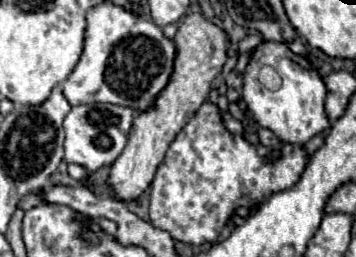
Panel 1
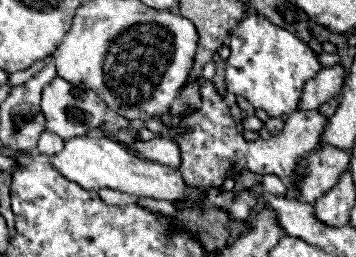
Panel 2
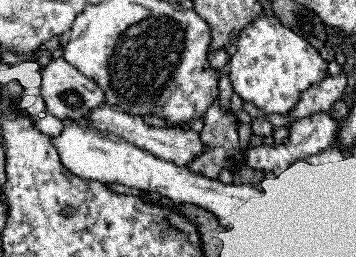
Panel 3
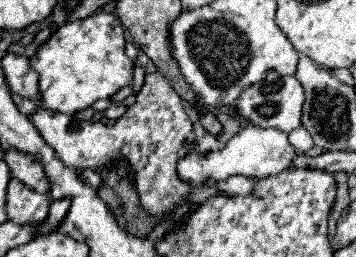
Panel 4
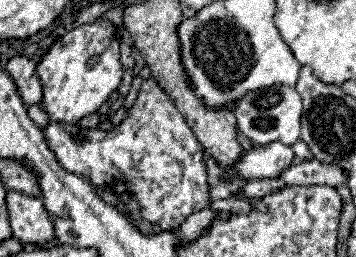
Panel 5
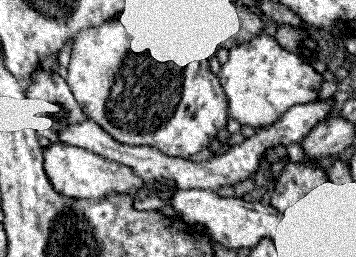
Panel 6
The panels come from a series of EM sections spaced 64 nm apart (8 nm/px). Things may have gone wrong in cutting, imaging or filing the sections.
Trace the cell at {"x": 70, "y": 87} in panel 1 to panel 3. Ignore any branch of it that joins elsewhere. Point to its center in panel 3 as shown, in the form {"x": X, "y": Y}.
{"x": 150, "y": 57}

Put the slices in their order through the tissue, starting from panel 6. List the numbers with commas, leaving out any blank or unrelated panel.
6, 3, 2, 4, 5, 1

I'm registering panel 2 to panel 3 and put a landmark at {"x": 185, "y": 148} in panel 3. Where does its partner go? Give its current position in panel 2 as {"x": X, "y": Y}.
{"x": 184, "y": 151}

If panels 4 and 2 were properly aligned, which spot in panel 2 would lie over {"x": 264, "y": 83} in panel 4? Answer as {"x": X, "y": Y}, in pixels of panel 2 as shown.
{"x": 88, "y": 92}

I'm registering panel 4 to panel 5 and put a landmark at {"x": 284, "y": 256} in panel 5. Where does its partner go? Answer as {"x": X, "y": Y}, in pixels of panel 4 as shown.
{"x": 275, "y": 244}

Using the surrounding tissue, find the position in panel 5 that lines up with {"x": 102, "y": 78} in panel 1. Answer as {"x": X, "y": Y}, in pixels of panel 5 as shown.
{"x": 259, "y": 61}

